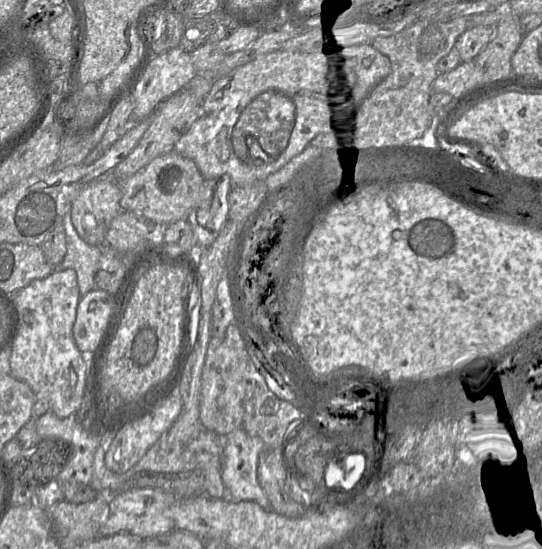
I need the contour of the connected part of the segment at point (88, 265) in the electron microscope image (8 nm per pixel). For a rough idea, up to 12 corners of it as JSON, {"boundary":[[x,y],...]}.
{"boundary":[[65,216],[68,249],[62,268],[73,268],[83,297],[98,289],[102,249],[86,242]]}

